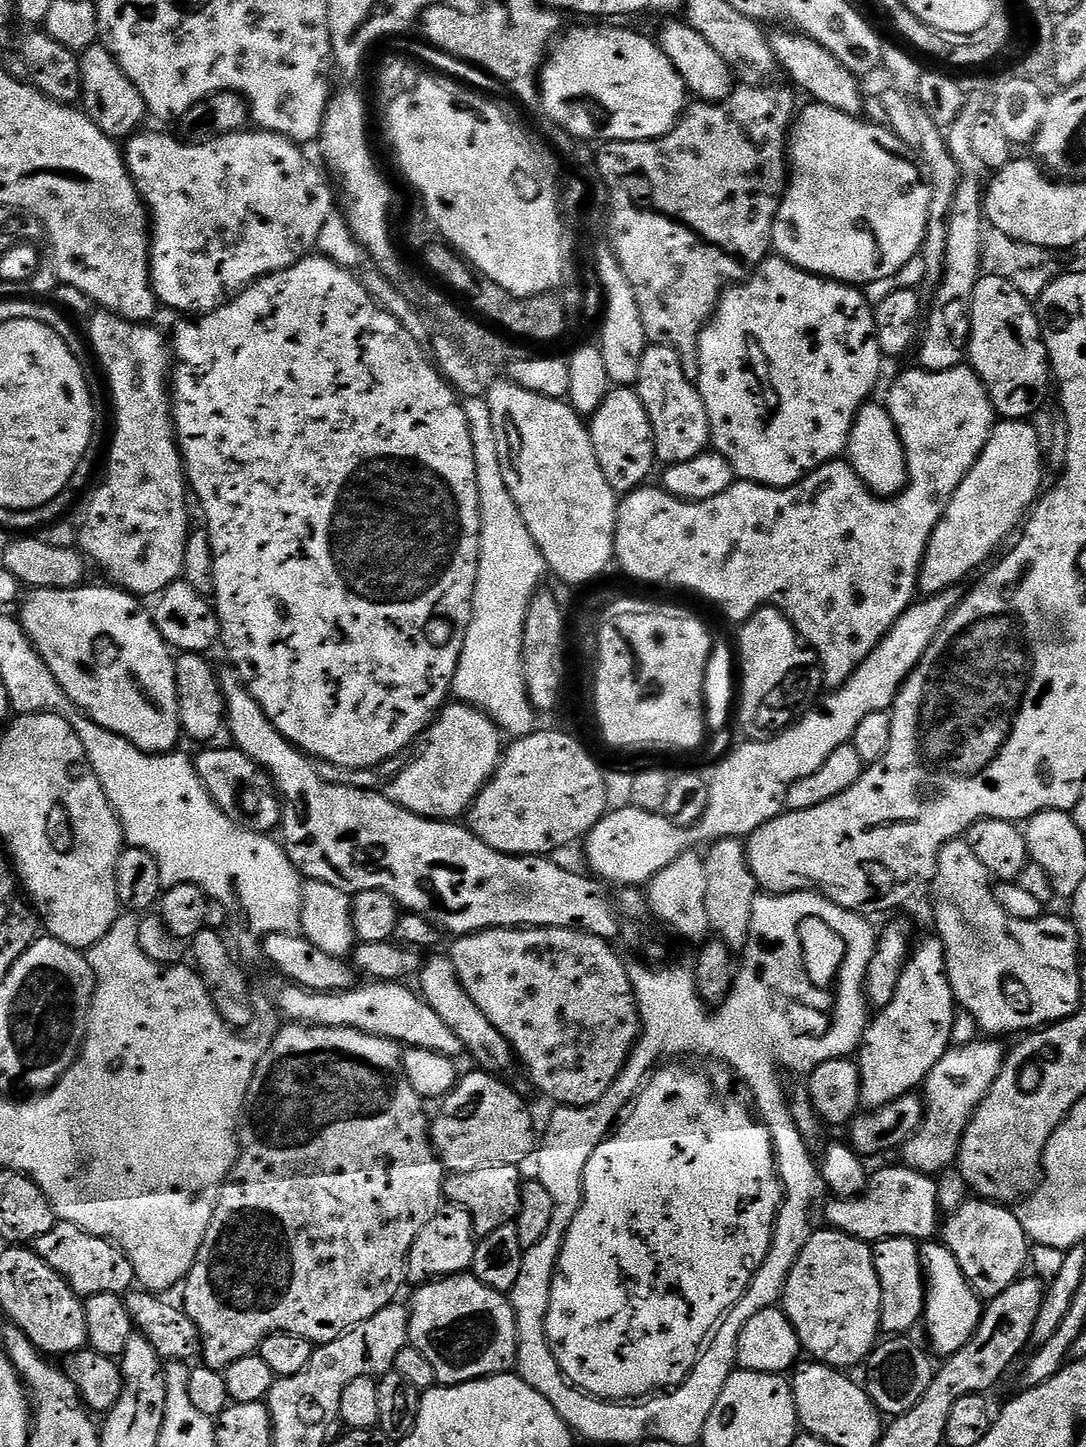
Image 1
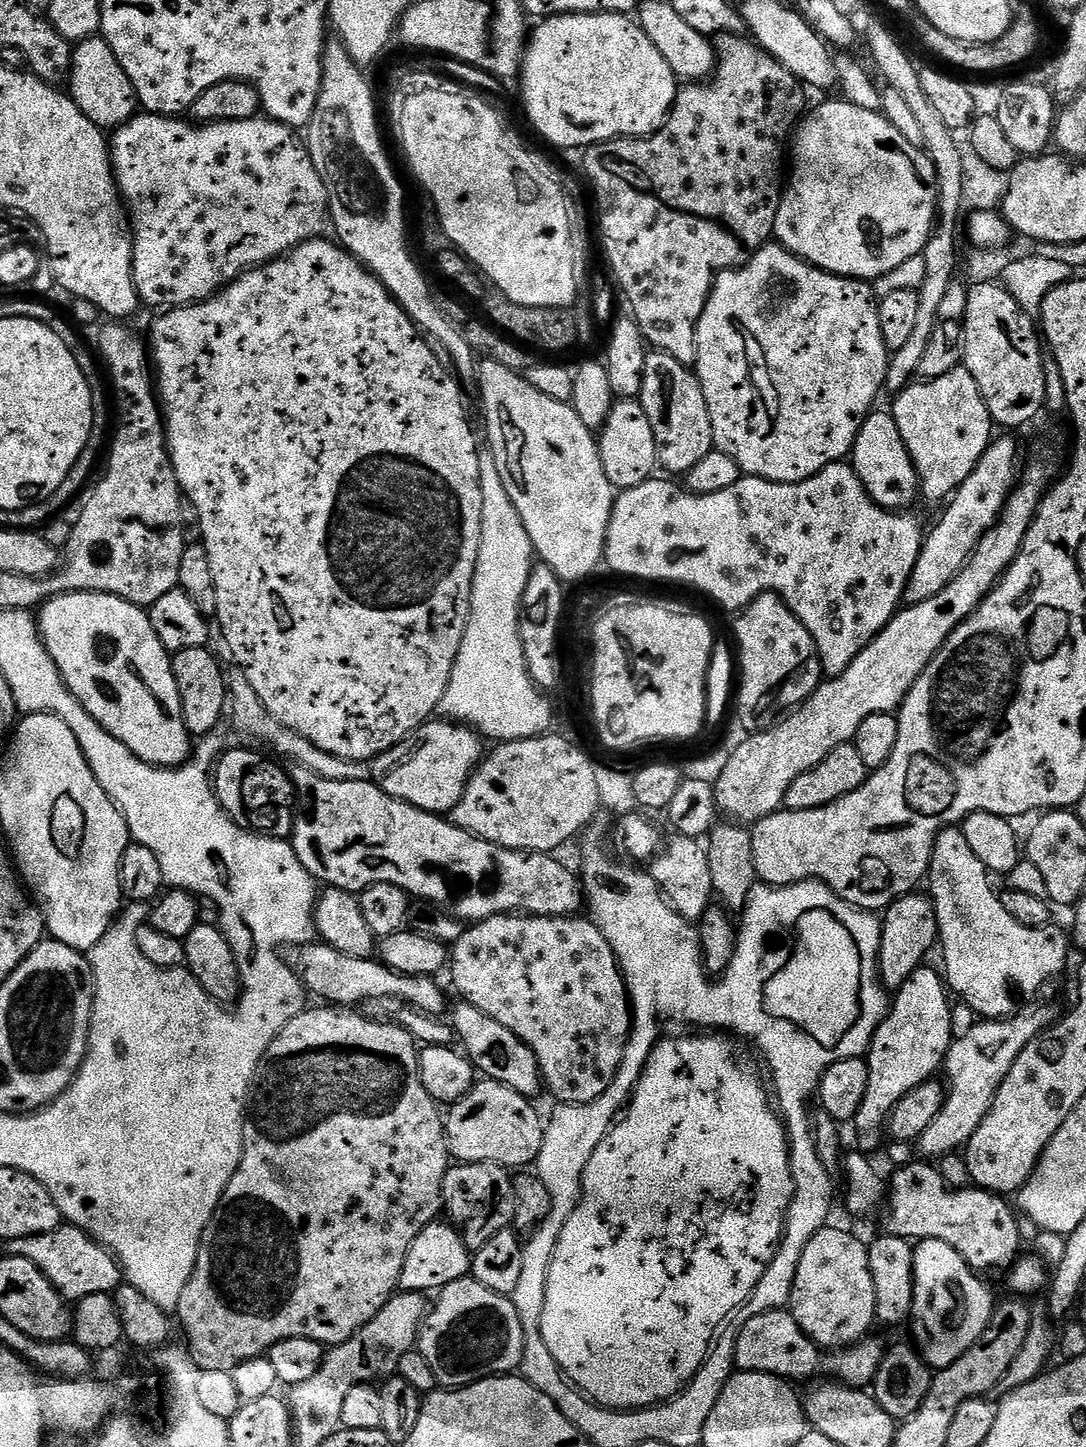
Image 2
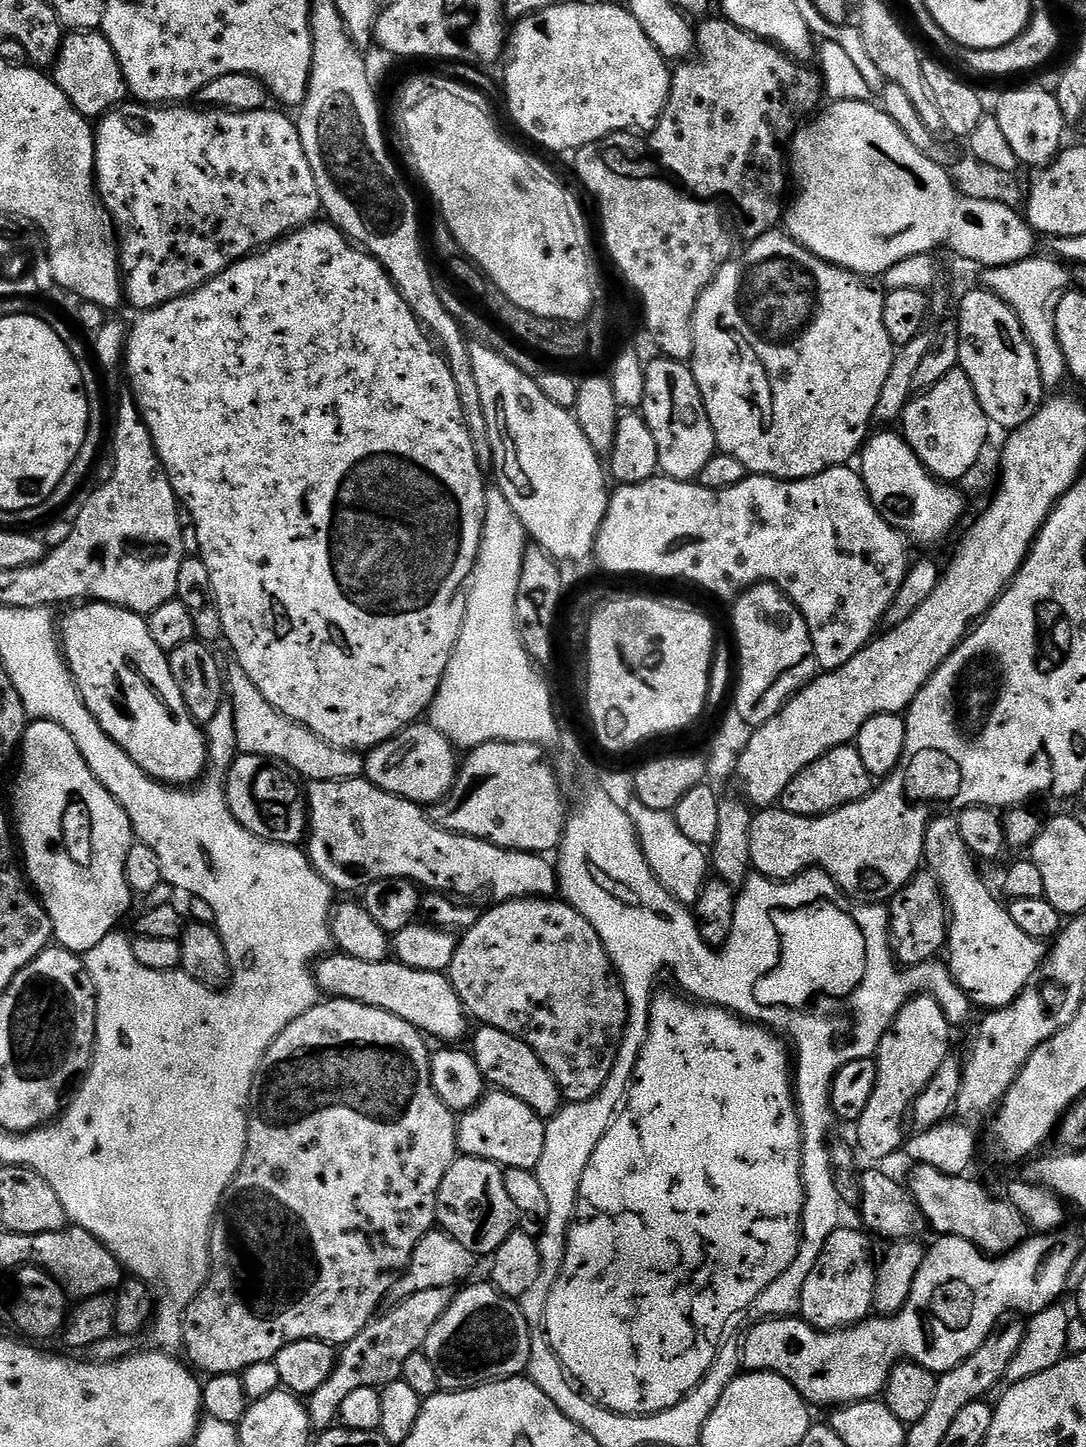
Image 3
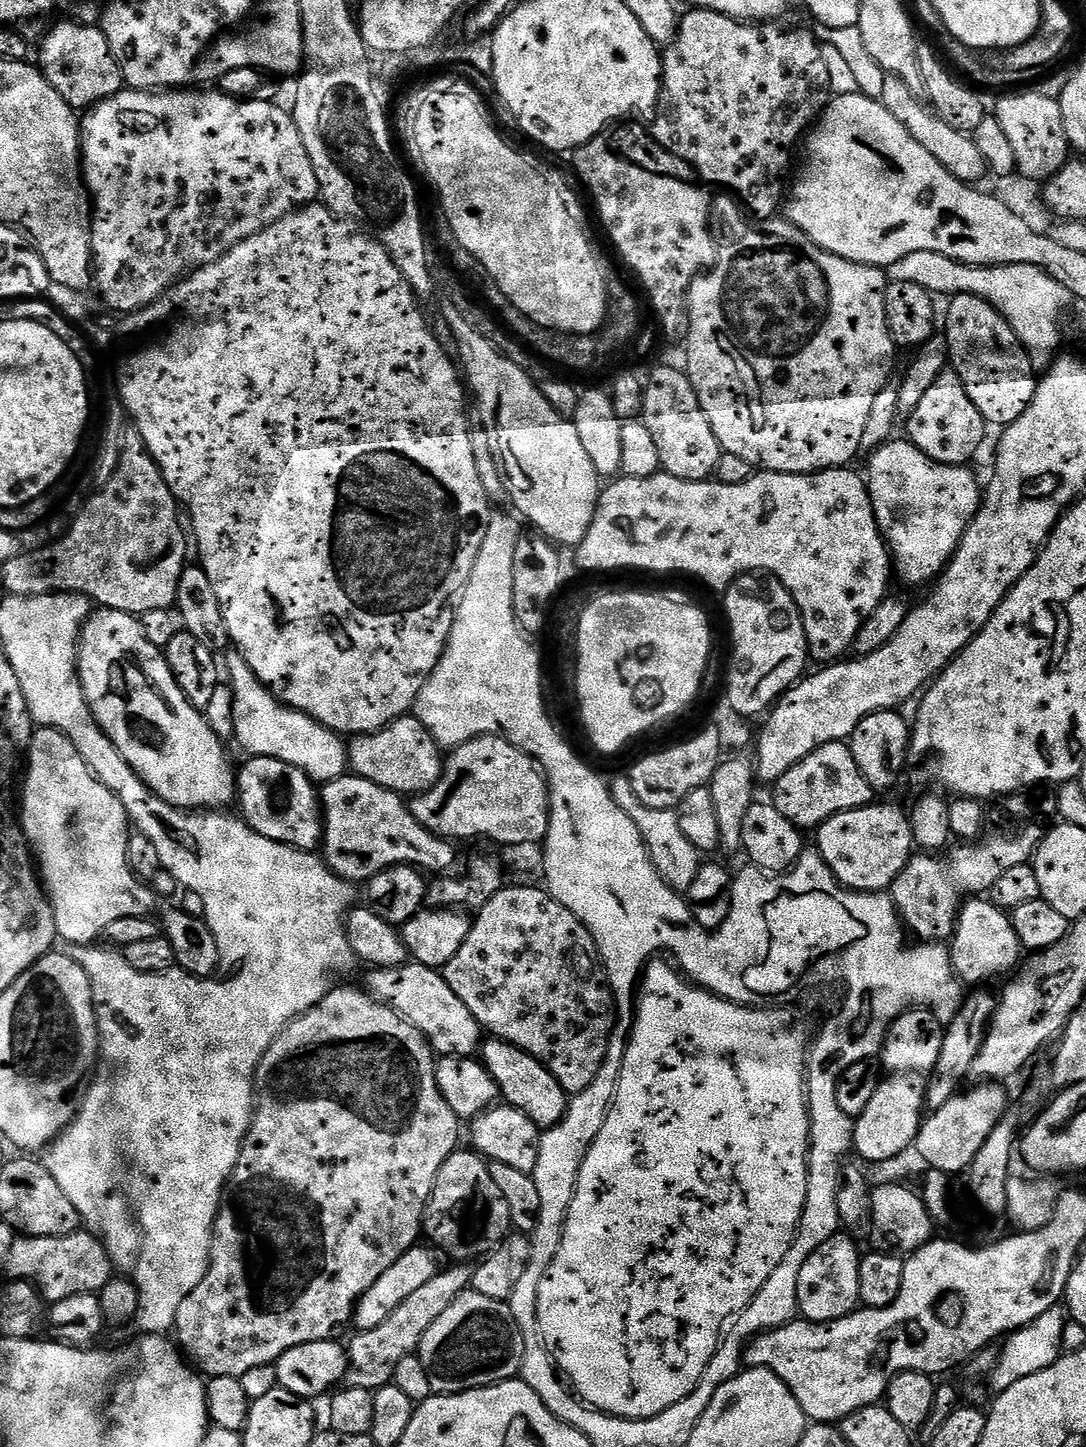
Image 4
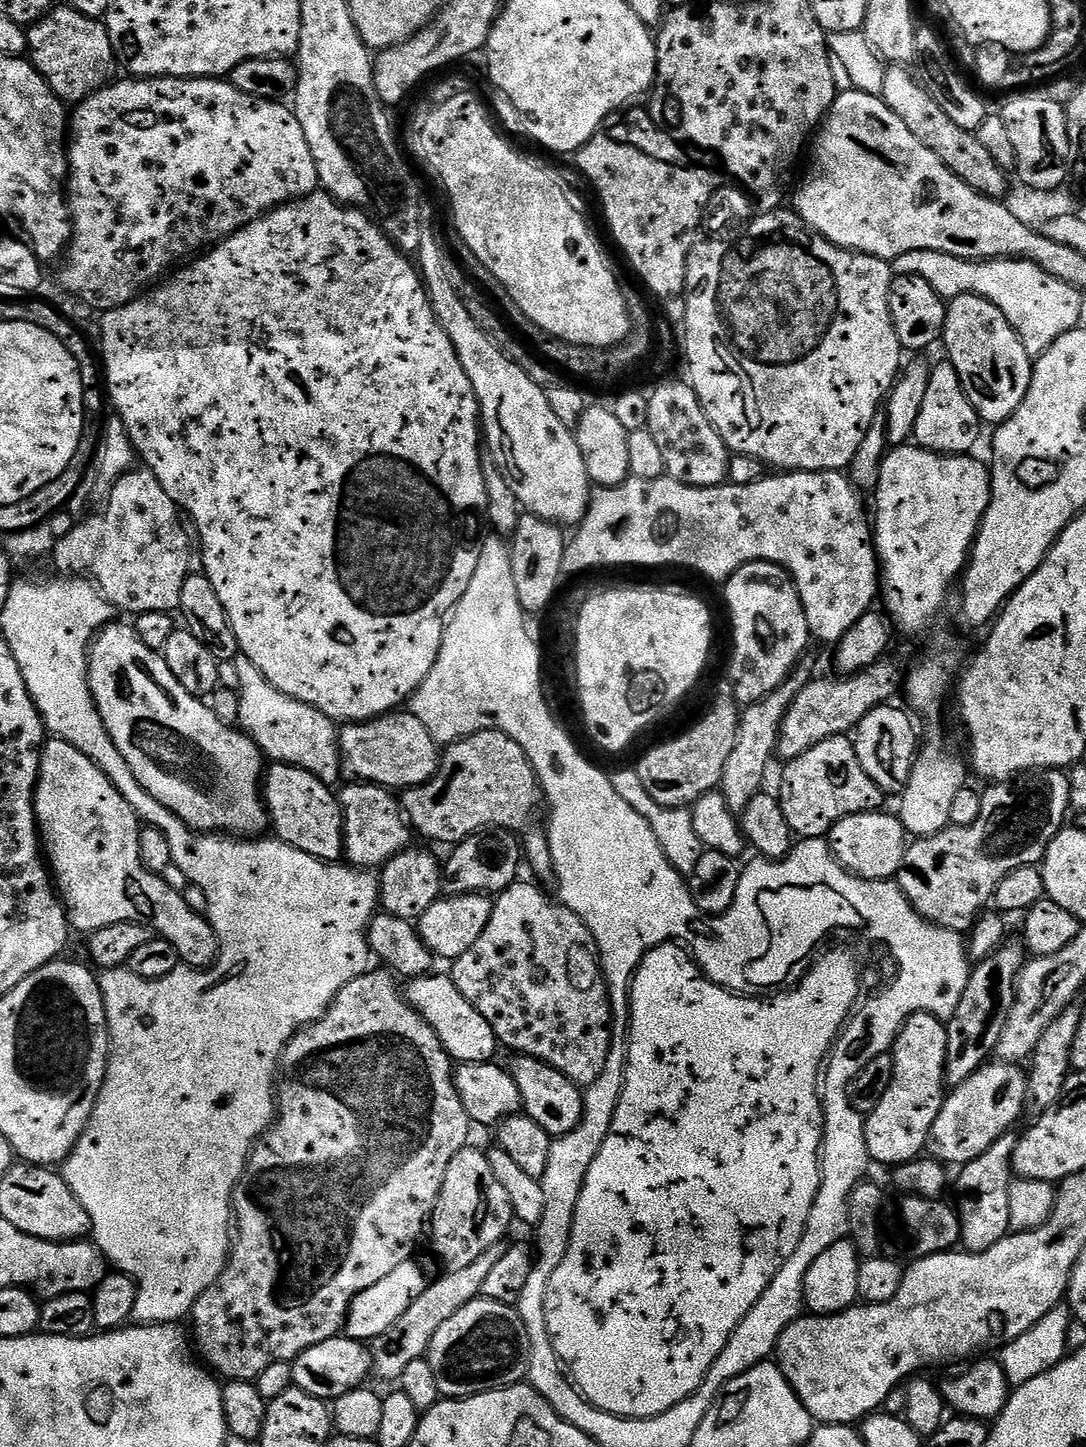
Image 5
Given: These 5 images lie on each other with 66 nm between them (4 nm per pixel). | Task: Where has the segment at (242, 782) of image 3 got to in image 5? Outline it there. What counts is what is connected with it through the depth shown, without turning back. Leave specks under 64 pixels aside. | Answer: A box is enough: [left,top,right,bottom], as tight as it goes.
[262,763,344,861]

